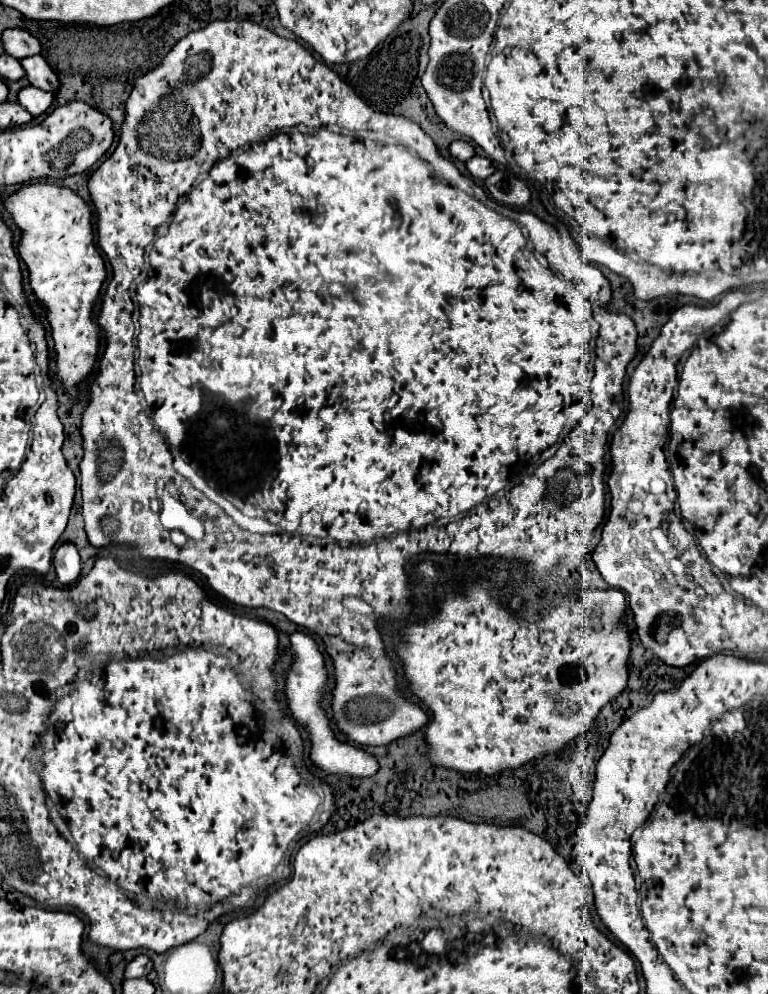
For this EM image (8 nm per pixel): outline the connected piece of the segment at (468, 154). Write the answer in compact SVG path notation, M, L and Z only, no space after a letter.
M454 140L454 142L450 144L450 154L452 154L454 158L458 158L458 160L466 162L466 160L470 160L476 152L474 152L474 146L472 146L470 142L464 142L464 140Z

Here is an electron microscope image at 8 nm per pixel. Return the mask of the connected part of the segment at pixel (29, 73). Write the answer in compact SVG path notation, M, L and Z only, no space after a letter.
M30 56L22 60L22 66L26 70L26 78L32 86L56 92L60 86L58 74L52 70L52 66L46 62L44 56Z

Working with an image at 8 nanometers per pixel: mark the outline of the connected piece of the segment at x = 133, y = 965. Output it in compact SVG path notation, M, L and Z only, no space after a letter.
M140 954L140 956L136 956L136 958L126 966L124 976L126 976L126 978L142 978L142 976L146 976L150 970L152 970L152 960L150 960L146 954Z

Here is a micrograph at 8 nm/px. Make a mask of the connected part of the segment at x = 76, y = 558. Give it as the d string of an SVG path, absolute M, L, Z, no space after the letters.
M62 544L54 554L54 568L60 584L72 584L80 576L80 554L74 544Z

